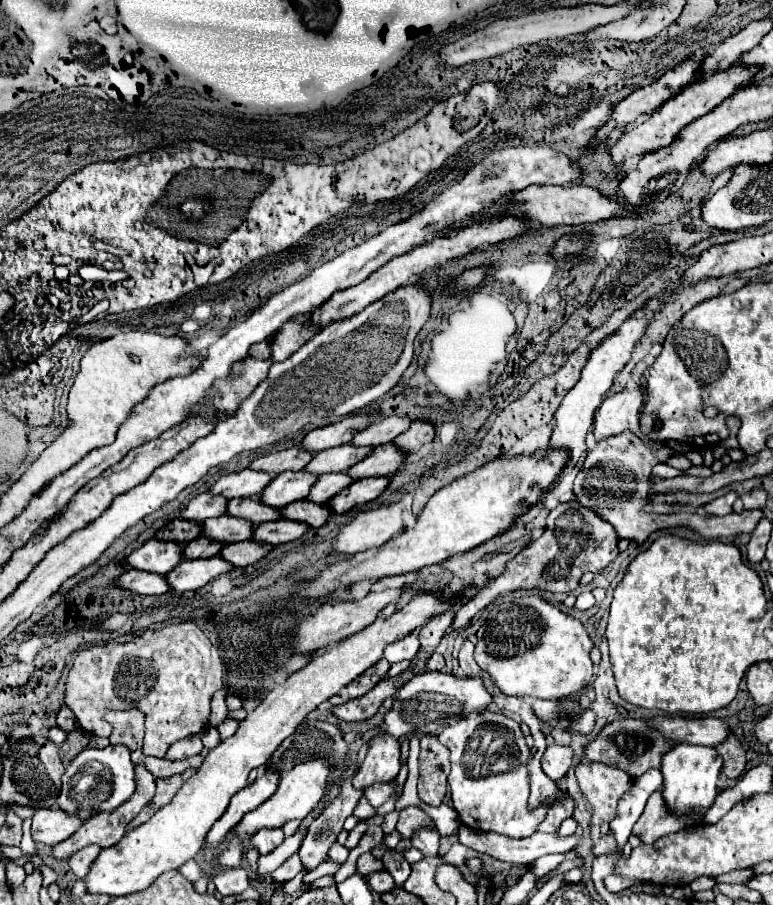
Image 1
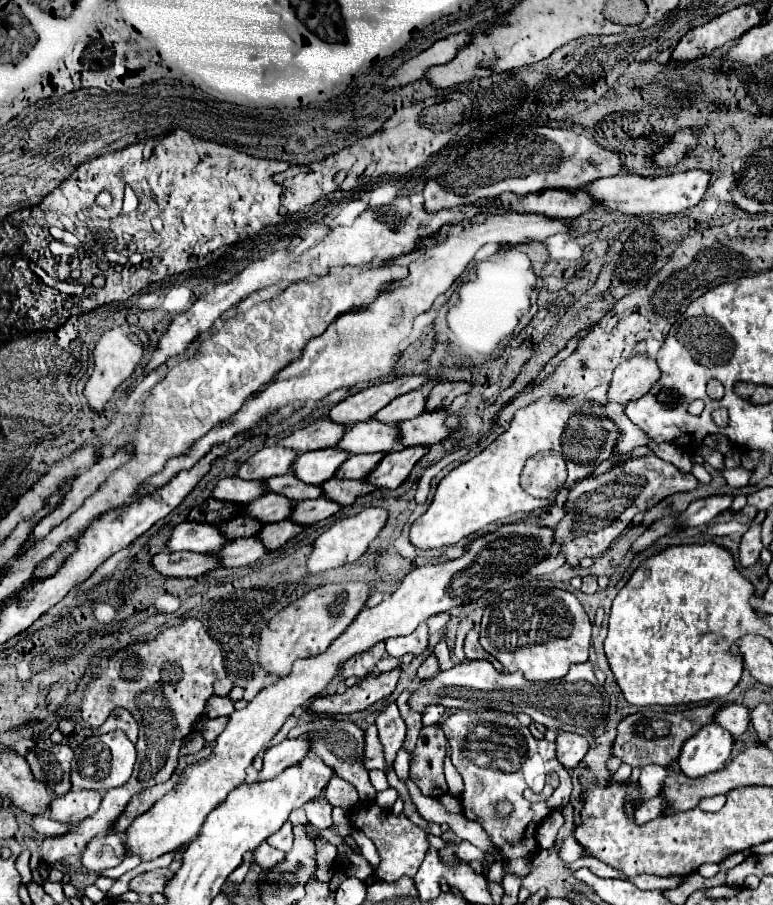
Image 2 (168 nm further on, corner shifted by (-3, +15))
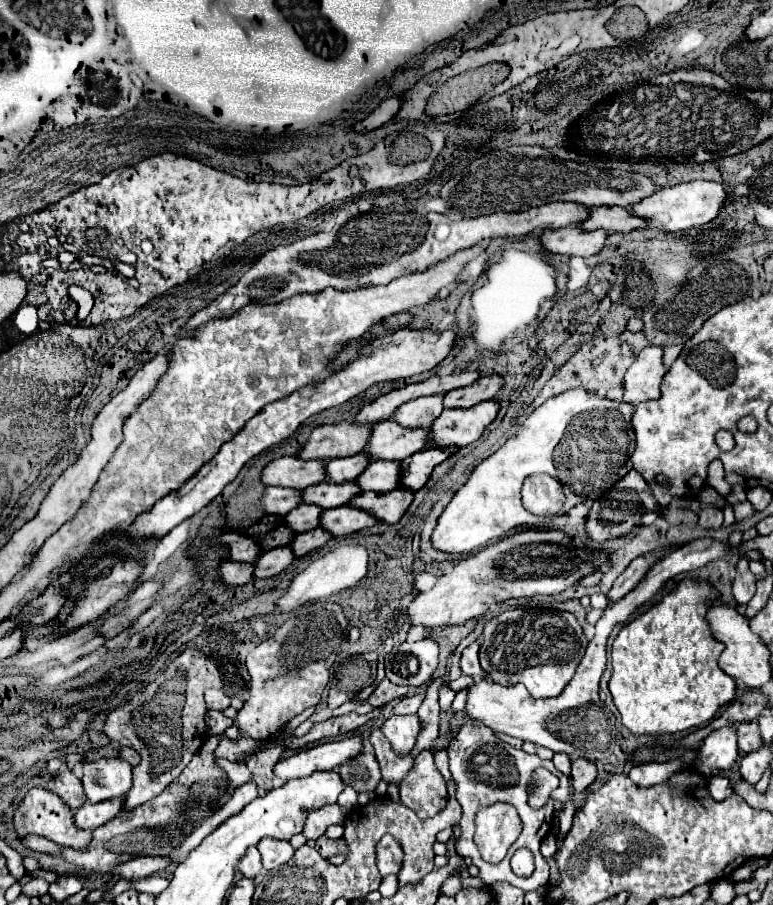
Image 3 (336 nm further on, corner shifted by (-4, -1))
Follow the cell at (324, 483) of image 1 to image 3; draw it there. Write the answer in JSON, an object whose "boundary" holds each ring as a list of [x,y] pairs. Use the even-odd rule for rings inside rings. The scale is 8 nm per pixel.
{"boundary":[[[373,460],[367,464],[365,472],[361,472],[355,480],[361,492],[391,492],[399,486],[399,462],[389,460]]]}

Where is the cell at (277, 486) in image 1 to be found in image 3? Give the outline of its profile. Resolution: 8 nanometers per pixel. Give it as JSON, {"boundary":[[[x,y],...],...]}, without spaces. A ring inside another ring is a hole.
{"boundary":[[[361,452],[357,456],[349,456],[349,458],[337,458],[325,464],[325,474],[327,474],[327,482],[333,484],[345,484],[345,482],[353,482],[369,464],[369,454]]]}

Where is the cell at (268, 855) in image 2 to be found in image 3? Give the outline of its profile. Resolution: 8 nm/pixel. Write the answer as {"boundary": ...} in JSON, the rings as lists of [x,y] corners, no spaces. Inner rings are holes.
{"boundary":[[[249,848],[249,852],[245,854],[245,858],[239,862],[239,872],[247,878],[257,878],[263,870],[263,860],[259,856],[259,850],[257,848]]]}

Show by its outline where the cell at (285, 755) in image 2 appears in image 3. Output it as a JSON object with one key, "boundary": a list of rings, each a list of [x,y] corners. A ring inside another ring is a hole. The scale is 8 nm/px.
{"boundary":[[[345,738],[341,742],[329,742],[329,744],[317,744],[307,750],[301,750],[289,758],[283,758],[275,764],[273,774],[279,780],[293,780],[311,776],[317,770],[335,770],[345,760],[357,756],[361,752],[361,738]]]}

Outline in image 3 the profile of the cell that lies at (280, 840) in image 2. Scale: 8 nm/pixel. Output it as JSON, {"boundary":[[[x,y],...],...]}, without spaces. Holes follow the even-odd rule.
{"boundary":[[[263,838],[257,848],[259,848],[261,856],[263,856],[263,868],[265,870],[279,868],[279,866],[283,866],[285,862],[289,862],[293,858],[293,848],[285,840]]]}

